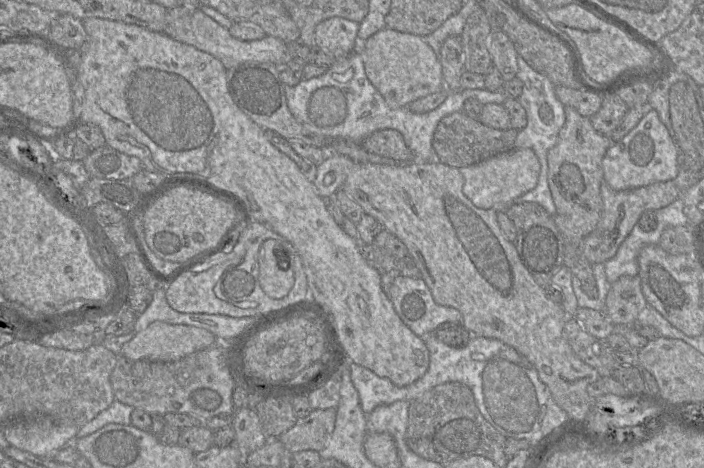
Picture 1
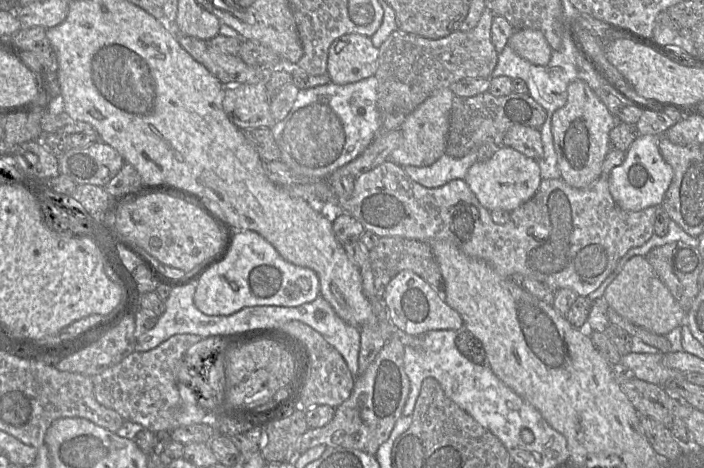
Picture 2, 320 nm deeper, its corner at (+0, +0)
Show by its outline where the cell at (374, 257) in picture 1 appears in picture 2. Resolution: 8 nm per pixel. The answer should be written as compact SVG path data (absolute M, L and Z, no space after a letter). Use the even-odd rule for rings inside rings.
M379 237L377 244L368 251L376 295L383 299L390 280L403 270L410 270L426 281L436 292L443 295L445 284L441 271L428 243L402 237Z

